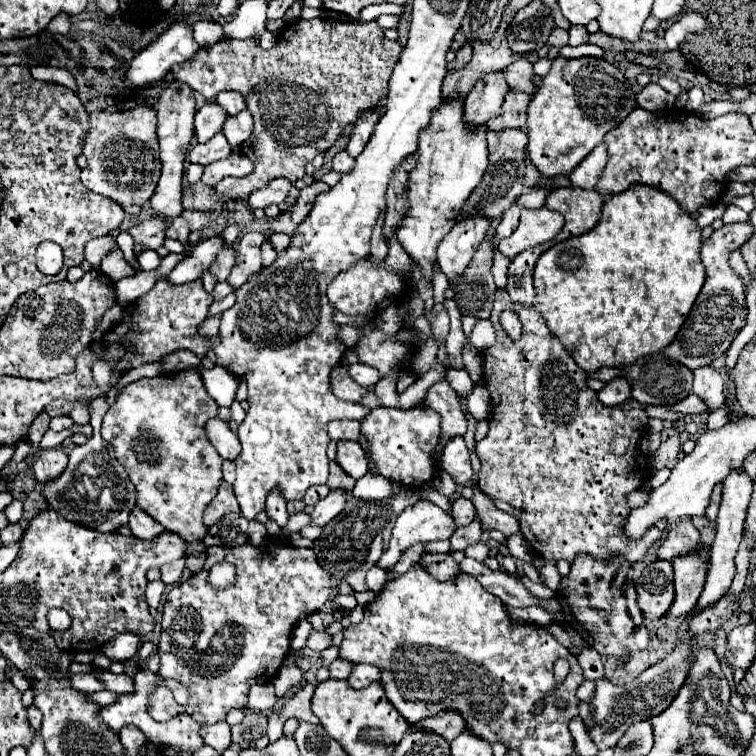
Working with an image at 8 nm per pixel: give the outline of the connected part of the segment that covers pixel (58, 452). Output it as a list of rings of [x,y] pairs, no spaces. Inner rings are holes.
[[[61,447],[45,449],[35,459],[35,465],[33,465],[35,479],[41,483],[49,483],[49,481],[57,479],[67,469],[67,461],[69,461],[69,457],[67,457],[65,449],[61,449]]]

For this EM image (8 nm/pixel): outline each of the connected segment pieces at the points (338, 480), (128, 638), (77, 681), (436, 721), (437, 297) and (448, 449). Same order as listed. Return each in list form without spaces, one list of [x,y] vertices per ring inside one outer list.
[[[331,461],[329,463],[329,469],[331,469],[329,479],[327,479],[329,489],[345,489],[345,491],[351,491],[355,487],[355,479],[351,475],[343,473],[343,469],[339,467],[337,461]]]
[[[125,633],[125,635],[119,635],[119,637],[111,639],[103,647],[103,655],[107,655],[113,661],[127,661],[135,655],[139,645],[141,645],[141,641],[135,633]]]
[[[79,673],[79,675],[69,675],[69,681],[71,681],[71,687],[83,691],[83,693],[93,693],[93,691],[101,691],[103,689],[103,683],[93,677],[91,673]]]
[[[449,709],[449,711],[437,713],[435,717],[427,717],[427,719],[419,721],[415,727],[425,729],[425,731],[433,731],[433,733],[439,733],[447,741],[453,741],[463,731],[463,725],[465,725],[463,717],[459,717],[459,713],[455,713],[453,709]]]
[[[435,263],[433,267],[432,285],[434,304],[442,303],[444,301],[444,292],[449,287],[449,281],[441,271],[438,263]]]
[[[453,437],[443,447],[443,469],[455,479],[455,483],[467,483],[473,477],[469,451],[463,437]]]

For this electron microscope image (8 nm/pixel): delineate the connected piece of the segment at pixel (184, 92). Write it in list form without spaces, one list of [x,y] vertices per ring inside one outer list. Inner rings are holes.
[[[175,81],[173,85],[169,85],[159,103],[157,103],[157,115],[159,115],[159,127],[157,127],[157,135],[159,135],[159,159],[161,159],[161,177],[157,183],[157,189],[151,197],[151,209],[153,215],[159,219],[171,219],[181,215],[183,207],[181,207],[181,179],[183,179],[183,163],[185,163],[185,155],[193,137],[193,115],[195,115],[195,97],[193,97],[193,89],[189,85],[183,85],[181,81]]]

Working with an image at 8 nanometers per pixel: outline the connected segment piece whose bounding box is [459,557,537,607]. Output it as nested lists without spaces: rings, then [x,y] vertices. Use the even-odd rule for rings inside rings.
[[[467,557],[459,565],[461,565],[463,573],[475,577],[489,593],[499,597],[505,605],[509,605],[509,607],[537,605],[537,601],[529,595],[529,591],[519,583],[519,579],[515,575],[507,575],[501,569],[491,571],[483,563],[479,563],[475,559],[467,559]]]

